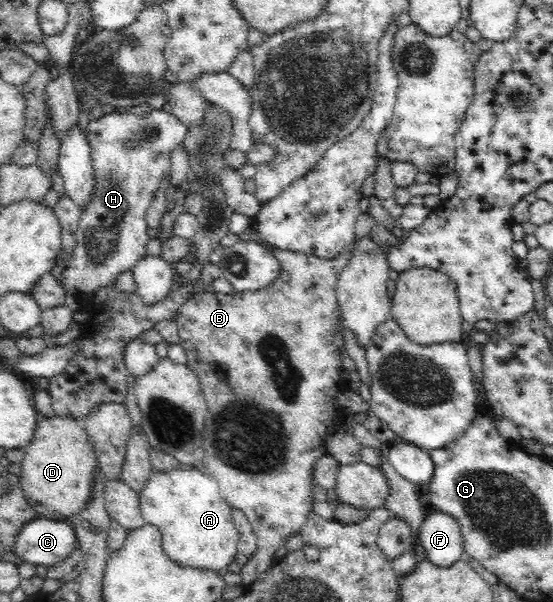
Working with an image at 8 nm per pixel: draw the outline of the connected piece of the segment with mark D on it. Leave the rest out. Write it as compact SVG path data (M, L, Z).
M47 416L37 421L33 438L23 447L19 483L27 502L39 518L67 522L90 502L96 453L86 428L73 416Z

